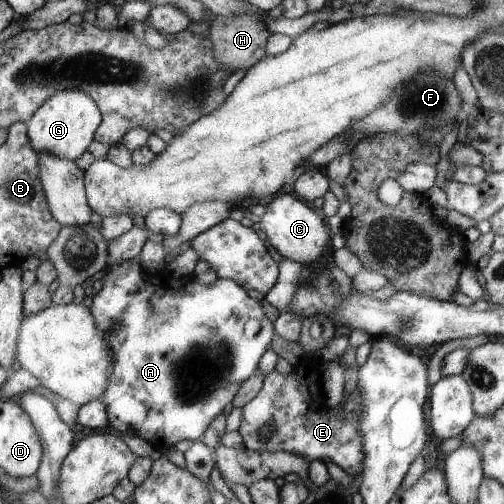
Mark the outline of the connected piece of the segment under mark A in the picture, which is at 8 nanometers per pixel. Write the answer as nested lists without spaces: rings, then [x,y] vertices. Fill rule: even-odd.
[[[137,258],[121,262],[120,264],[110,265],[108,270],[106,270],[106,277],[102,280],[103,287],[101,291],[94,296],[94,303],[91,309],[99,322],[99,327],[104,329],[104,332],[107,332],[109,336],[113,357],[116,361],[115,374],[111,378],[111,387],[103,398],[109,406],[111,425],[122,433],[139,436],[146,442],[164,451],[171,449],[180,441],[186,439],[193,441],[202,439],[203,433],[212,420],[222,413],[224,407],[229,402],[234,400],[235,392],[239,390],[240,384],[254,374],[262,354],[270,350],[270,342],[272,342],[272,336],[274,336],[275,326],[272,326],[272,322],[266,318],[266,314],[262,310],[262,302],[258,302],[258,299],[250,298],[250,294],[235,280],[218,278],[214,284],[204,285],[200,284],[193,276],[183,277],[182,279],[171,277],[170,280],[164,280],[164,282],[162,280],[160,282],[152,282],[152,276],[154,275],[143,269]],[[250,318],[257,318],[262,323],[260,331],[252,338],[244,335],[244,326],[246,326],[246,322]],[[116,322],[118,322],[119,326],[114,331],[112,328],[114,328]]]

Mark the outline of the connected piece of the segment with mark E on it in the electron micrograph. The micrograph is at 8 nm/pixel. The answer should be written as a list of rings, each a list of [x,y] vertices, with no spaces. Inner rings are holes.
[[[272,370],[264,379],[262,390],[242,407],[242,420],[239,433],[246,449],[260,452],[294,452],[306,460],[325,461],[330,458],[349,475],[358,477],[362,472],[362,436],[358,432],[358,416],[362,411],[362,392],[352,390],[336,408],[324,412],[322,408],[322,390],[314,386],[310,392],[308,386],[302,386],[296,372],[288,376]],[[270,426],[270,434],[262,434],[262,428]]]

